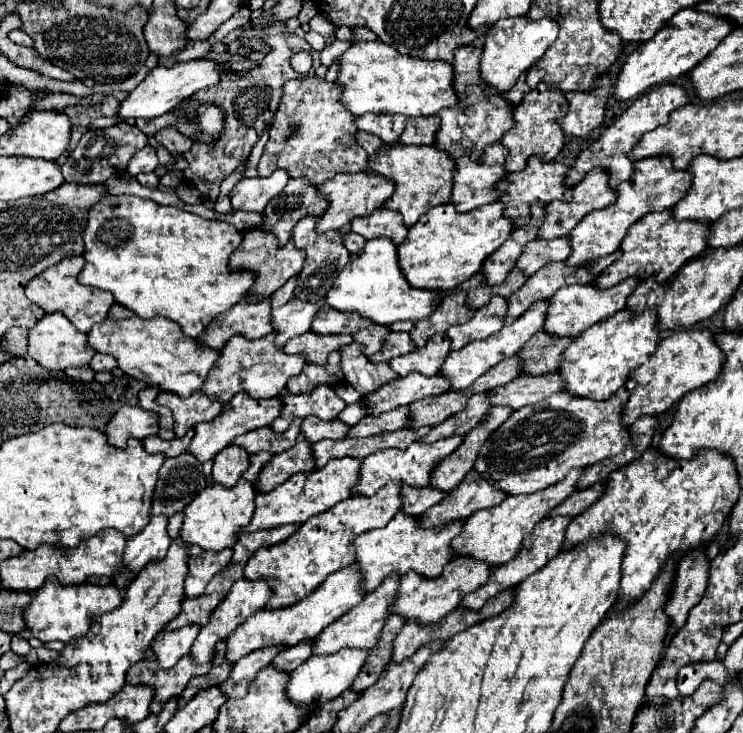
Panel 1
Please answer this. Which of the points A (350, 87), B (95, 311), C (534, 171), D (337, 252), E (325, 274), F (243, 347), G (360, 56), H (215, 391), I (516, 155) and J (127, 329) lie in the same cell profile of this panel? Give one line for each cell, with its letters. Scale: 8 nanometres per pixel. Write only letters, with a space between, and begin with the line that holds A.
A G
B
C
D E
F H
I
J

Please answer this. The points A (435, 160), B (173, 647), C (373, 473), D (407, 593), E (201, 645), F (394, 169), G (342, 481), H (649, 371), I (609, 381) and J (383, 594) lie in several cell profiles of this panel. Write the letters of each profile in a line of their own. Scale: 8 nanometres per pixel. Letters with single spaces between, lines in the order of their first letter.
A F
B
C
D
E
G
H
I
J

